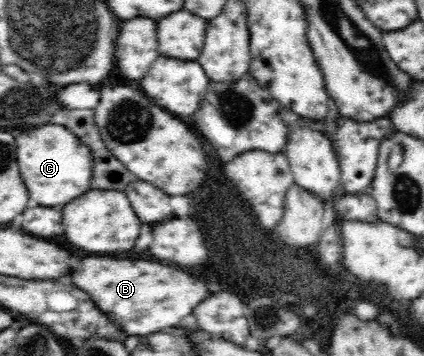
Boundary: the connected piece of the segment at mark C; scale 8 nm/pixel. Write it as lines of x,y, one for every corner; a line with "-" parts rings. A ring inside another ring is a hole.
42,126
30,130
30,134
20,134
16,138
18,142
18,164
20,164
20,174
22,180
28,188
30,194
30,206
56,206
56,204
68,204
70,200
78,198
80,194
90,190
90,180
92,180
92,154
90,148
82,146
80,140
64,126

